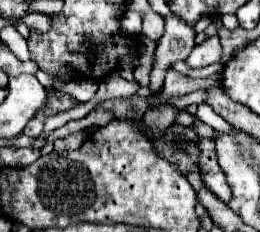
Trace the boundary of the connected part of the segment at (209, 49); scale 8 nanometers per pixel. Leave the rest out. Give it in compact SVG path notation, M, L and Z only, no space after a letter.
M214 35L208 41L194 47L194 51L186 59L186 65L192 69L198 69L198 67L206 67L206 65L216 63L216 61L220 63L220 55L222 55L220 39L218 39L218 35Z

